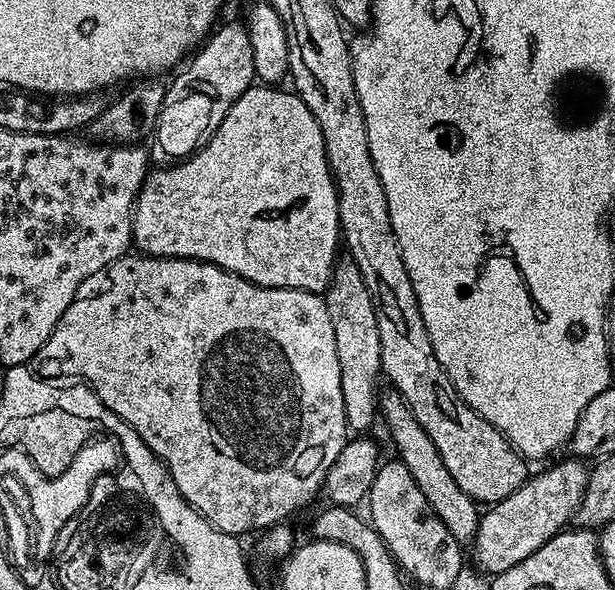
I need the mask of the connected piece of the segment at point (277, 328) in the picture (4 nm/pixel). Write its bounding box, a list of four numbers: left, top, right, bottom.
[34,252,350,536]

